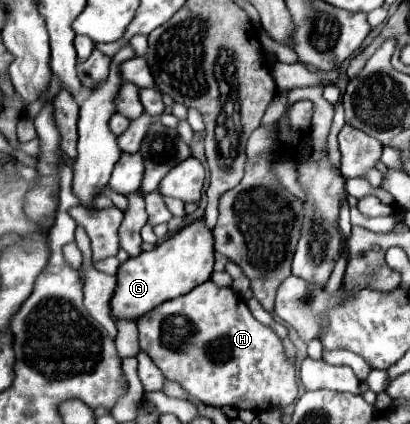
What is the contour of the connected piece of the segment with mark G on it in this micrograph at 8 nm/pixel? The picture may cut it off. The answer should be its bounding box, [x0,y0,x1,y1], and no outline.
[110,219,214,319]

